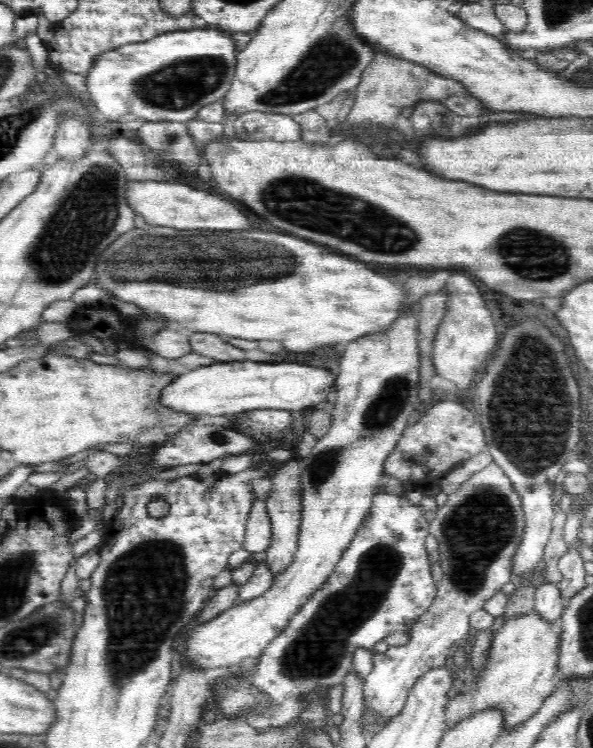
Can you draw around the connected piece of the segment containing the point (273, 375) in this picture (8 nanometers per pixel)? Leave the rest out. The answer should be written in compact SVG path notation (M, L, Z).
M218 362L210 366L199 366L184 374L178 374L173 382L161 393L161 402L175 411L189 411L190 414L210 414L212 416L244 414L250 410L286 410L288 413L316 407L324 403L326 392L335 390L336 376L326 368L316 368L296 362Z

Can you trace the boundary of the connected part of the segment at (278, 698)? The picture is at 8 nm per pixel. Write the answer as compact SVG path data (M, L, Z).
M381 488L373 496L370 510L364 522L356 531L350 546L342 554L334 573L324 582L320 590L301 606L289 624L257 657L254 666L253 686L261 688L273 698L275 708L264 716L249 718L247 723L259 731L282 727L288 721L296 720L302 710L310 704L326 704L327 691L343 684L353 668L353 654L356 649L373 649L376 642L392 633L410 634L418 618L430 608L438 594L432 576L432 563L428 561L425 538L429 524L421 505L414 505L406 496L385 493Z

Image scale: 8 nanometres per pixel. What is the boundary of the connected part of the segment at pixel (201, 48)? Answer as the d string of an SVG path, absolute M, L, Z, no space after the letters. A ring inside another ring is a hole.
M208 26L159 34L146 42L103 51L87 71L90 102L110 121L187 122L204 106L224 100L235 76L238 51L230 32Z

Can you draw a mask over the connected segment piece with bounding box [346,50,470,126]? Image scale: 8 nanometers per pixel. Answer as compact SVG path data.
M378 50L375 51L370 66L364 71L360 84L353 91L356 94L355 102L346 119L354 124L373 122L378 126L396 124L396 116L403 108L414 108L420 102L445 104L450 96L470 96L458 82L439 76L418 63Z

